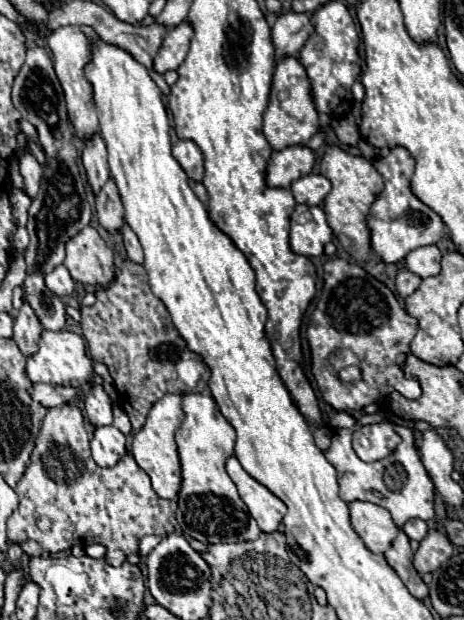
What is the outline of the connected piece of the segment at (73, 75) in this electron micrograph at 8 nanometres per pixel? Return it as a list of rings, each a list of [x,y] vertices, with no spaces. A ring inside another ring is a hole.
[[[66,25],[66,27],[58,27],[56,31],[52,31],[50,37],[46,39],[46,45],[50,47],[54,55],[54,69],[66,95],[70,123],[74,125],[78,135],[90,137],[92,133],[98,131],[98,115],[94,109],[94,95],[92,95],[94,91],[90,89],[90,81],[86,81],[86,75],[84,75],[84,69],[90,63],[90,53],[92,53],[90,43],[78,25]]]

